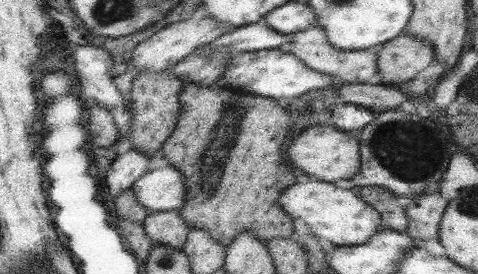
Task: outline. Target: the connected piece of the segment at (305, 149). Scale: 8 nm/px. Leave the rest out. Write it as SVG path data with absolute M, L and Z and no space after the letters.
M329 123L320 127L308 127L296 135L294 139L290 137L291 143L288 144L286 149L286 163L292 167L292 169L300 169L304 171L309 177L315 177L317 180L323 182L334 183L338 179L350 179L354 173L358 173L358 167L360 167L360 154L358 154L358 140L354 134L338 131Z

